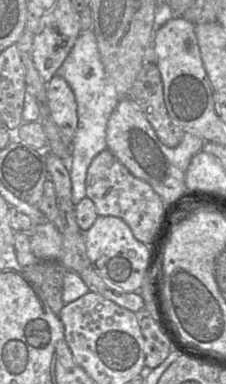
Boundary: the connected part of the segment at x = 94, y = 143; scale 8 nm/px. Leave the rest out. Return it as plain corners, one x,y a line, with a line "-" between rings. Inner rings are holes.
93,30
80,33
56,74
67,81
77,102
78,126
71,143
71,160
69,162
72,184
71,200
72,204
76,205
86,197
86,176
89,165
96,155
107,149
107,123
121,98
106,77

